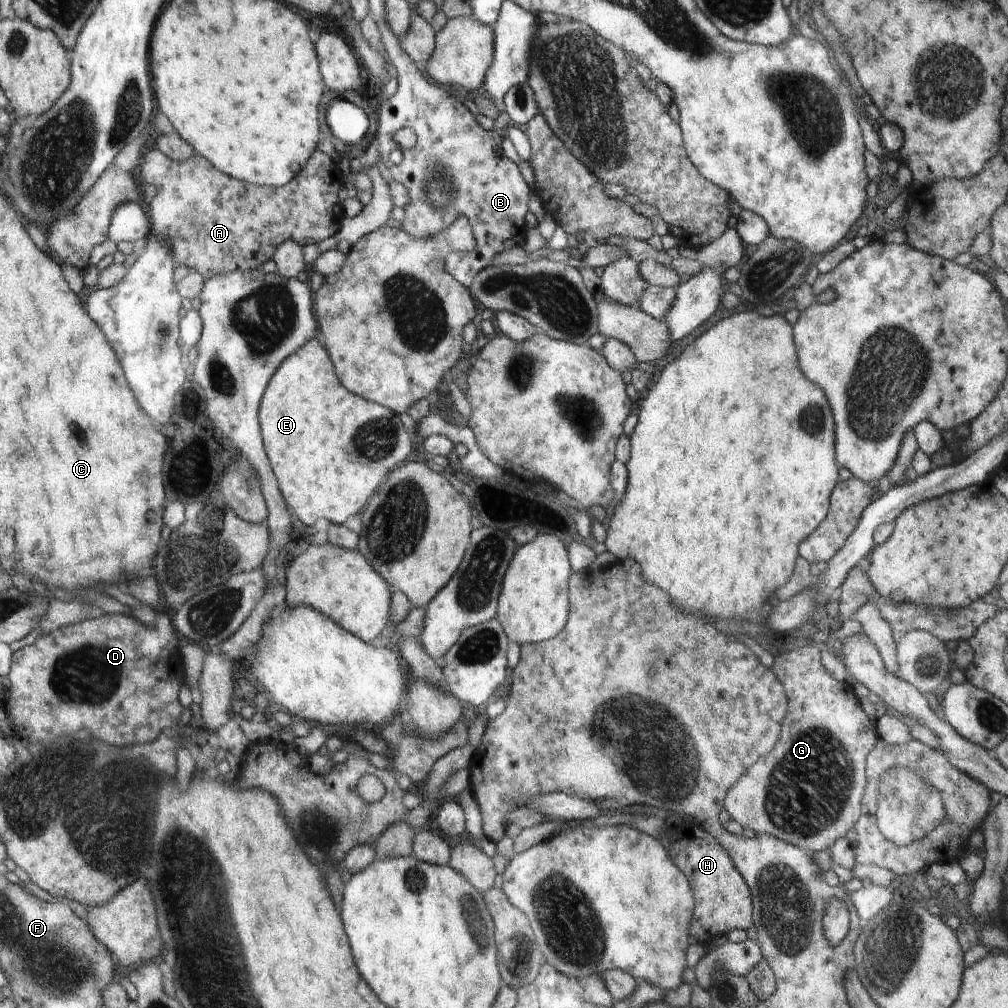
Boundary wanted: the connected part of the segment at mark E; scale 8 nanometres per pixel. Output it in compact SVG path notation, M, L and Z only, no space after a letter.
M316 338L309 340L302 346L302 350L298 350L298 354L286 358L286 366L282 366L282 370L278 370L278 374L274 374L274 382L270 382L270 390L266 390L266 398L262 398L262 434L266 434L265 450L266 454L270 450L269 463L273 467L273 473L277 478L277 485L282 493L282 498L284 498L294 518L300 520L307 527L313 526L315 522L320 520L330 521L335 525L342 525L344 520L348 520L350 516L358 514L366 506L368 496L382 484L382 480L386 478L386 474L390 470L394 470L398 464L402 464L402 460L408 460L408 456L412 452L410 436L408 436L406 427L400 422L400 418L396 416L396 413L391 411L389 407L382 406L377 402L350 394L340 384L328 352L324 350L324 346Z

